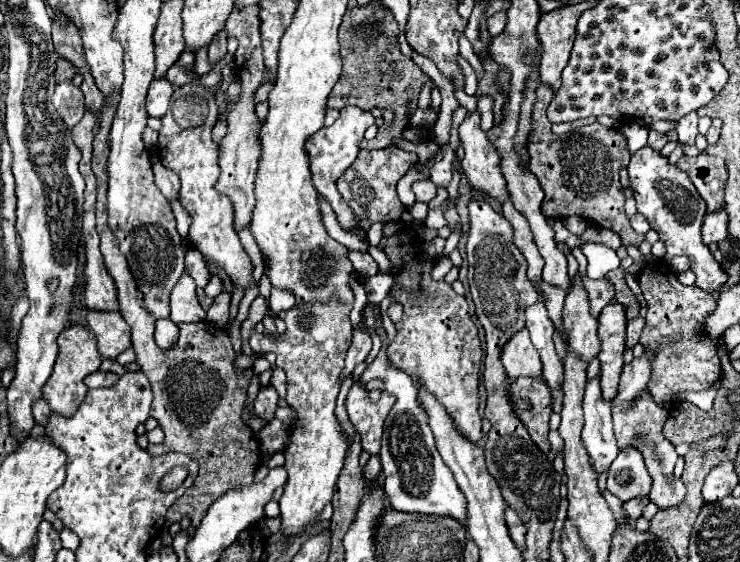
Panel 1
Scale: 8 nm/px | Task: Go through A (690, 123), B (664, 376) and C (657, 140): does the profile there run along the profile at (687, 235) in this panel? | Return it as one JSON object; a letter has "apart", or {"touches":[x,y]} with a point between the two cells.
{"A":"apart","B":{"touches":[704,289]},"C":{"touches":[652,149]}}

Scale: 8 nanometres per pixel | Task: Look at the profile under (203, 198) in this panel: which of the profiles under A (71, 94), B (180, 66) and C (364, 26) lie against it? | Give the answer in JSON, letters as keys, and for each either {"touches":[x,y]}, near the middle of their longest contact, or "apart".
{"A":"apart","B":{"touches":[183,85]},"C":"apart"}

